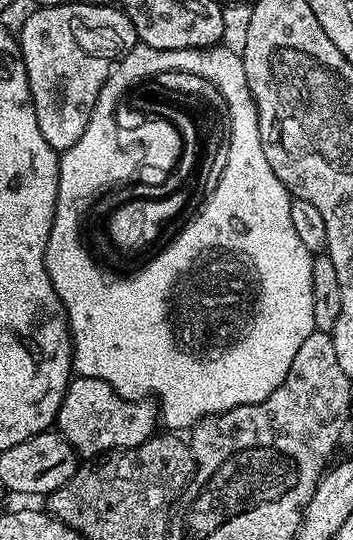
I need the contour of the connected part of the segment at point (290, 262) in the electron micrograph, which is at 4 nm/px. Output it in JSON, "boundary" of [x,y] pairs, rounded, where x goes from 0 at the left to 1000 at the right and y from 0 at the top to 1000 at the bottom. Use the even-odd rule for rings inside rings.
{"boundary":[[[388,83],[351,96],[320,122],[317,133],[306,137],[300,156],[306,176],[334,172],[340,161],[380,157],[394,146],[419,146],[428,139],[482,135],[484,131],[550,135],[550,143],[584,143],[584,150],[595,150],[623,169],[623,181],[640,200],[640,285],[601,352],[589,356],[572,381],[558,389],[569,391],[558,398],[552,393],[535,404],[533,415],[513,420],[510,430],[499,435],[499,444],[473,452],[462,461],[445,463],[453,467],[419,489],[405,489],[397,494],[391,513],[374,517],[374,524],[329,524],[329,517],[306,517],[306,509],[283,509],[283,502],[272,502],[272,494],[261,494],[258,480],[238,472],[235,457],[227,457],[218,433],[210,431],[210,417],[227,372],[241,369],[249,354],[261,354],[261,317],[351,317],[351,287],[340,287],[340,280],[329,280],[329,235],[317,235],[317,220],[306,220],[306,213],[317,213],[317,206],[300,194],[275,194],[261,204],[255,231],[244,231],[244,246],[232,246],[232,254],[221,254],[221,261],[210,261],[210,269],[198,269],[198,276],[187,276],[170,287],[164,372],[153,394],[153,417],[142,424],[142,439],[130,454],[130,506],[142,506],[142,520],[176,557],[181,576],[193,581],[193,609],[204,617],[204,678],[212,693],[300,706],[348,739],[388,741],[436,735],[448,748],[448,769],[462,789],[467,783],[476,789],[467,793],[499,802],[518,800],[518,791],[524,794],[552,791],[592,769],[623,769],[674,750],[708,750],[765,735],[765,728],[776,728],[776,720],[788,720],[788,713],[799,713],[799,706],[822,691],[822,676],[833,676],[833,659],[856,641],[856,631],[867,631],[867,624],[878,624],[878,617],[895,611],[890,602],[890,528],[884,526],[890,472],[887,467],[867,461],[867,454],[856,454],[841,428],[833,426],[833,409],[822,409],[822,380],[830,363],[819,361],[813,350],[799,343],[799,335],[788,335],[788,328],[776,328],[776,313],[765,313],[765,298],[754,298],[754,283],[742,276],[731,202],[703,163],[688,107],[671,96],[666,102],[652,89],[635,85],[564,87],[561,91],[436,91]]]}

